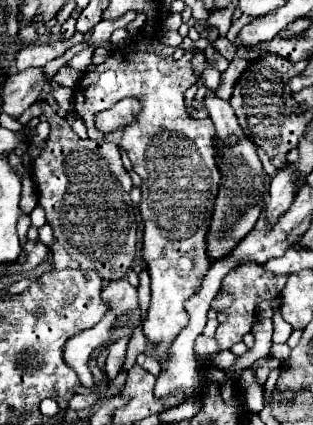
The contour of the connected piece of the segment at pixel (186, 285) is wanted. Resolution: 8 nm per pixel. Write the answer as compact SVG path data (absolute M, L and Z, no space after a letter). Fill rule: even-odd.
M128 50L126 54L114 52L104 64L90 64L86 74L74 88L74 111L86 124L90 140L104 140L122 146L132 162L134 172L142 178L142 200L140 200L140 216L144 222L144 246L142 260L148 266L150 282L152 282L152 302L148 310L148 318L144 320L144 334L152 342L148 356L156 360L168 358L168 350L188 322L188 314L184 310L184 300L198 292L206 270L210 268L210 256L206 248L206 234L210 226L210 218L214 212L214 200L218 196L220 170L216 166L216 146L214 146L214 124L210 120L194 120L186 114L184 92L194 86L198 78L194 76L192 66L180 68L172 58L160 58L152 52L136 52ZM122 98L136 98L140 102L140 112L134 122L118 128L116 132L100 132L94 126L94 118L98 112L108 110Z

